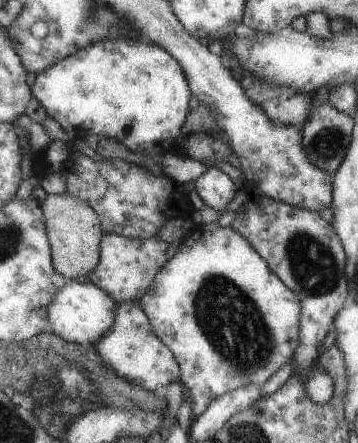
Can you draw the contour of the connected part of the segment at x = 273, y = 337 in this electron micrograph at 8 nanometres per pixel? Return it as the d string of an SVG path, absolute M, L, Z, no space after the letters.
M216 221L196 226L180 244L177 245L176 254L169 259L156 274L152 285L139 299L139 306L149 319L154 333L164 342L164 345L174 354L181 371L180 383L184 387L185 397L191 405L192 421L194 421L215 399L221 395L248 384L264 383L294 355L299 344L299 321L301 316L301 303L295 291L292 291L268 267L261 255L244 239L231 225L220 226Z

